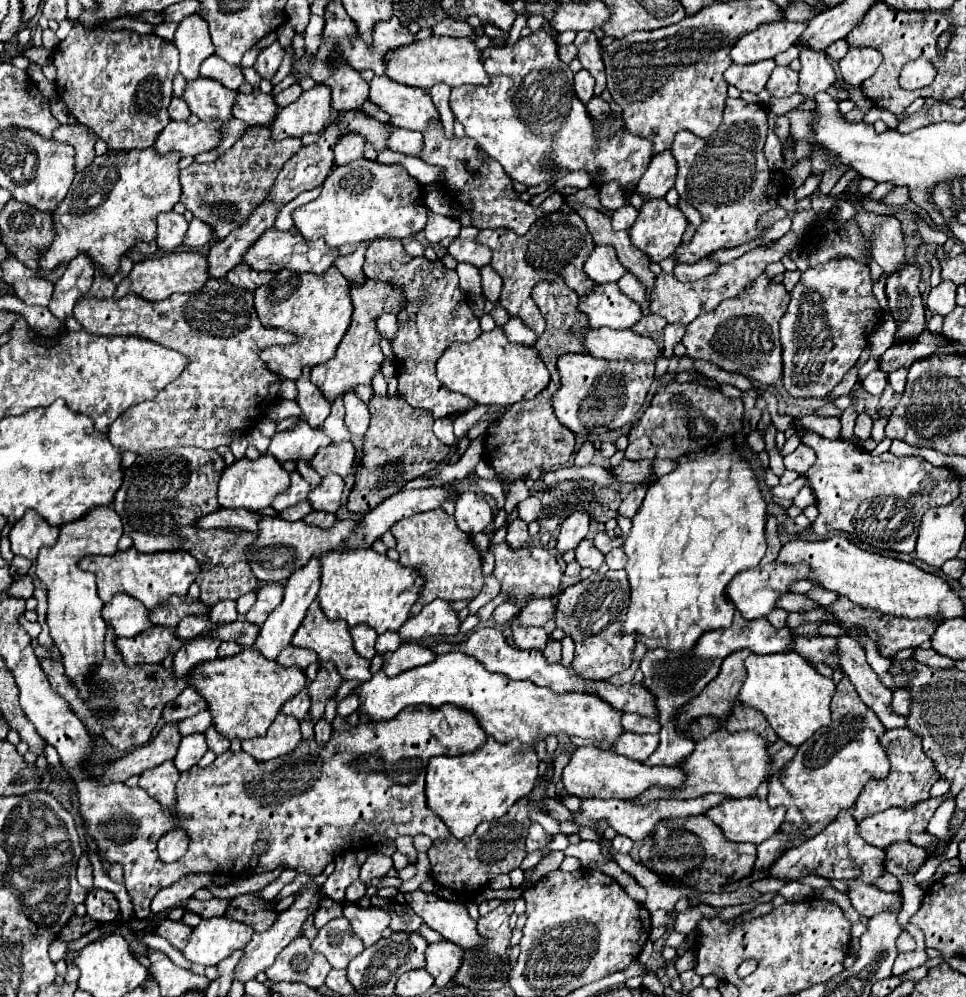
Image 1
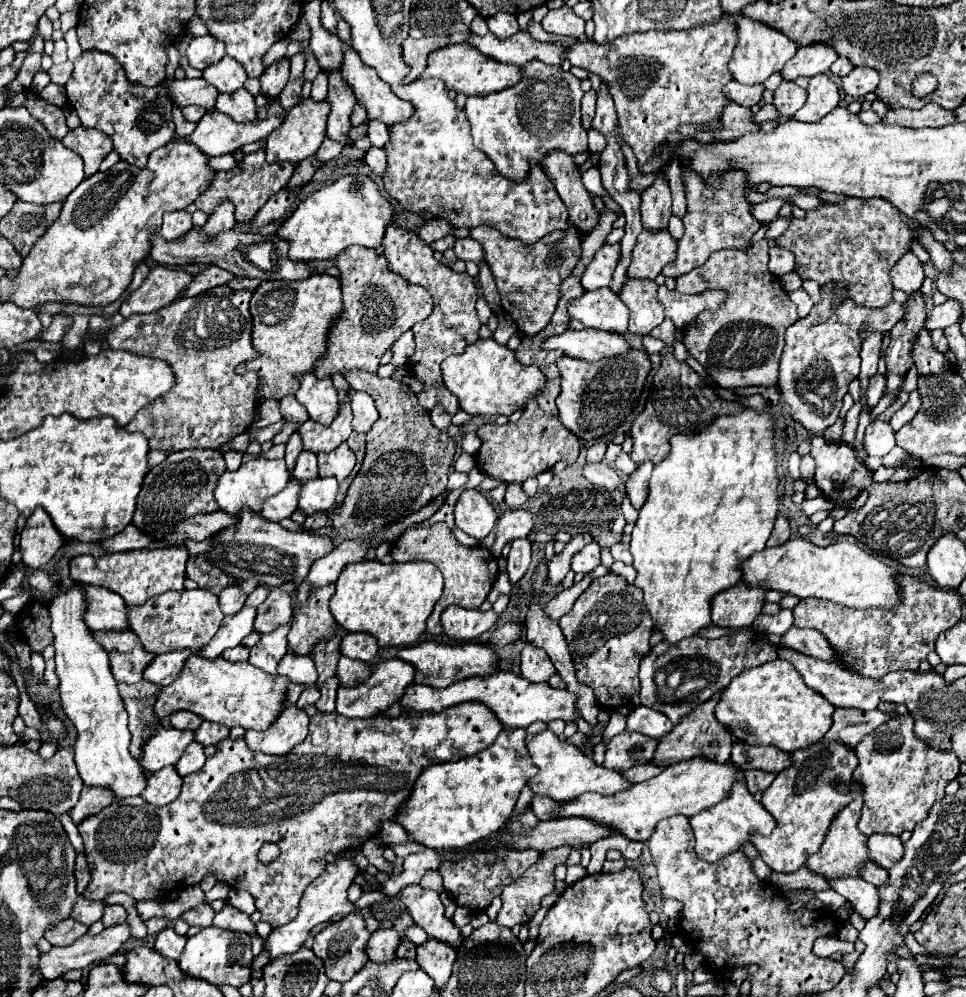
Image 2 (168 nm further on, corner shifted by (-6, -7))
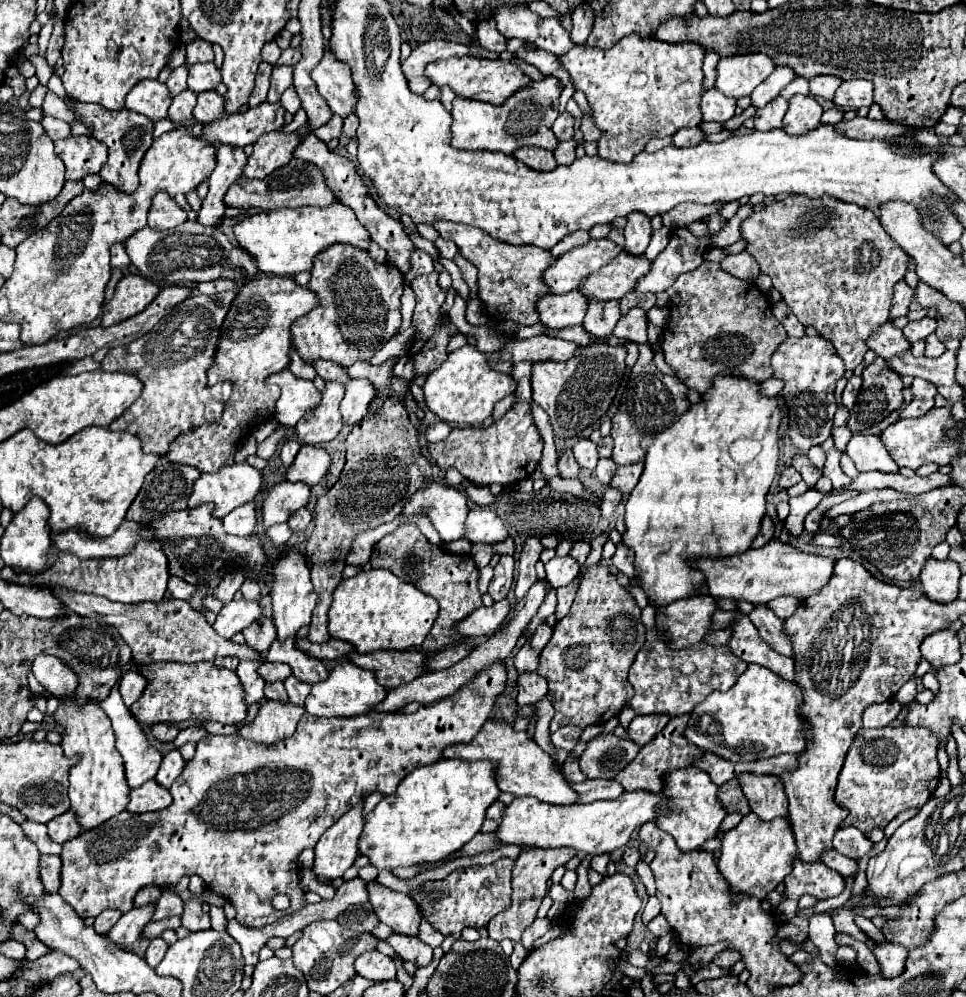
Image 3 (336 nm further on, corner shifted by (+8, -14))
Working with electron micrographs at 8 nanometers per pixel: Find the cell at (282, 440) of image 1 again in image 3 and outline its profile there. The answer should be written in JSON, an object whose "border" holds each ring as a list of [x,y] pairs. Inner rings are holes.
{"border":[[[326,382],[322,390],[320,404],[310,410],[302,422],[296,424],[296,434],[304,444],[320,444],[330,442],[338,436],[342,428],[342,416],[340,416],[340,400],[344,398],[344,384],[340,382]]]}

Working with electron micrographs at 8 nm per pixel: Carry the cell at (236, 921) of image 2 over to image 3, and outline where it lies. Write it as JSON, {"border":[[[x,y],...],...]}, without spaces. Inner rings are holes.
{"border":[[[198,898],[184,900],[184,912],[182,912],[182,926],[190,932],[208,930],[210,928],[210,916],[202,910],[202,902]]]}

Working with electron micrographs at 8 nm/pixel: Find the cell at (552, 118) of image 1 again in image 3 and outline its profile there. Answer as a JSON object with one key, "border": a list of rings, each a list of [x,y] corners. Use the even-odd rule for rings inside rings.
{"border":[[[554,76],[544,78],[542,82],[530,82],[526,88],[518,90],[502,106],[492,106],[480,100],[454,98],[452,100],[452,146],[458,150],[498,150],[512,154],[520,146],[540,146],[554,150],[558,146],[556,136],[552,134],[552,124],[558,118],[558,98],[560,86]]]}

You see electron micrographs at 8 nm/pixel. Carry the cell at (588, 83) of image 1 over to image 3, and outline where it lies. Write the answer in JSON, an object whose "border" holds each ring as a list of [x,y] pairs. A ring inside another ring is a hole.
{"border":[[[568,112],[560,114],[560,118],[554,122],[552,130],[554,130],[554,136],[556,136],[560,142],[570,140],[570,138],[574,136],[574,118],[572,118]]]}

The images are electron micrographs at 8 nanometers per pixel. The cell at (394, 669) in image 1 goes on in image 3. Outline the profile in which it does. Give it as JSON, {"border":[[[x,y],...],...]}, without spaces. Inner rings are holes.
{"border":[[[344,660],[332,668],[332,672],[324,682],[318,682],[312,686],[312,692],[306,698],[304,706],[306,706],[306,712],[312,716],[326,716],[326,718],[358,716],[358,714],[368,714],[372,706],[376,706],[384,696],[386,696],[386,688],[382,688],[376,682],[376,676],[372,670],[364,670]]]}

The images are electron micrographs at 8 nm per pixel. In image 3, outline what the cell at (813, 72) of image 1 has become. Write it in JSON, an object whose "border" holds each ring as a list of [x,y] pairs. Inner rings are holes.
{"border":[[[796,94],[790,100],[782,130],[790,136],[808,134],[810,130],[816,130],[820,126],[820,116],[822,116],[822,106],[812,96]]]}

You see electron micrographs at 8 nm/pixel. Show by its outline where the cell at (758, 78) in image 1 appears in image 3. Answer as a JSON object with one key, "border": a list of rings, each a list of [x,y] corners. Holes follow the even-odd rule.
{"border":[[[716,88],[704,92],[702,96],[702,120],[704,122],[726,122],[734,116],[736,110],[736,100],[720,94]]]}

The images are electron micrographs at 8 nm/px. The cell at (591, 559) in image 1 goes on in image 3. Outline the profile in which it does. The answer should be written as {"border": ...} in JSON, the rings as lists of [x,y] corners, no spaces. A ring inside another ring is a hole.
{"border":[[[554,556],[550,562],[544,564],[544,570],[546,570],[546,582],[552,588],[558,588],[570,584],[580,568],[572,556]]]}

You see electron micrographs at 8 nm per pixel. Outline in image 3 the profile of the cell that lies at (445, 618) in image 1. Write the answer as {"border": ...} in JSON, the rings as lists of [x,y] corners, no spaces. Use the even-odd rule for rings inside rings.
{"border":[[[504,598],[500,602],[494,602],[492,606],[478,608],[466,620],[462,620],[456,626],[456,630],[462,636],[490,636],[502,626],[508,612],[510,612],[510,600]]]}

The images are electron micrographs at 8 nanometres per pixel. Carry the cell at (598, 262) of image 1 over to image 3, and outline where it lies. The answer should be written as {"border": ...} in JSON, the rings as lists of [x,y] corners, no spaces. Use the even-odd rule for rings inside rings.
{"border":[[[608,238],[590,240],[584,246],[564,252],[550,268],[544,272],[544,284],[552,294],[566,294],[576,290],[580,282],[590,274],[608,264],[622,252],[622,246],[614,244]]]}

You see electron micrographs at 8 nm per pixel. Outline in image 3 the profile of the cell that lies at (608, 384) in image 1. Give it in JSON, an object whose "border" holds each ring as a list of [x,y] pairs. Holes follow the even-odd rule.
{"border":[[[590,344],[580,346],[578,354],[566,362],[536,362],[532,366],[532,400],[550,416],[558,438],[570,438],[594,426],[610,408],[618,382],[626,372],[626,350],[622,346]]]}

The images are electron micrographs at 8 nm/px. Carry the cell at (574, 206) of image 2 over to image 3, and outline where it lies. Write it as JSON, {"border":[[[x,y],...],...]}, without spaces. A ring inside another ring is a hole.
{"border":[[[524,146],[522,150],[514,150],[514,156],[538,172],[548,172],[548,170],[554,170],[558,166],[554,160],[554,154],[550,150],[542,150],[536,146],[534,148]]]}

